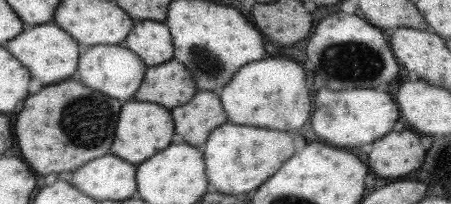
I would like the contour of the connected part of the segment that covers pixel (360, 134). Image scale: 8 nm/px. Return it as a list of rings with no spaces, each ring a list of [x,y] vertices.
[[[371,88],[357,90],[317,90],[311,95],[312,113],[310,114],[311,130],[329,142],[331,146],[361,146],[369,144],[383,134],[387,134],[395,120],[399,118],[397,104],[385,92],[377,92]]]

